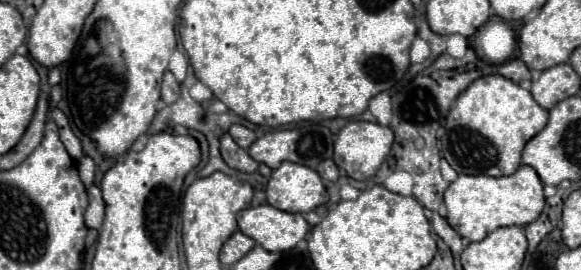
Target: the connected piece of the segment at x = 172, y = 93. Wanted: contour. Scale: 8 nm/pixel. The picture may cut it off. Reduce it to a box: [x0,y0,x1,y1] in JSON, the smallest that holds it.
[161,72,181,104]

